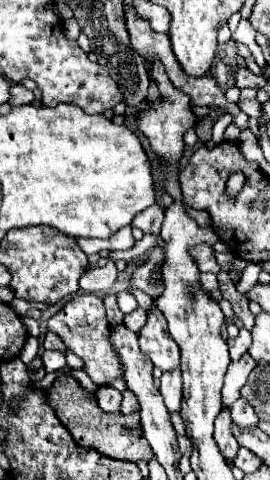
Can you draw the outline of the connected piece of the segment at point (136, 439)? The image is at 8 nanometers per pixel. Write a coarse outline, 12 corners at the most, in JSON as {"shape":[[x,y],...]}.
{"shape":[[71,376],[47,390],[79,446],[153,460],[137,412],[103,412]]}

